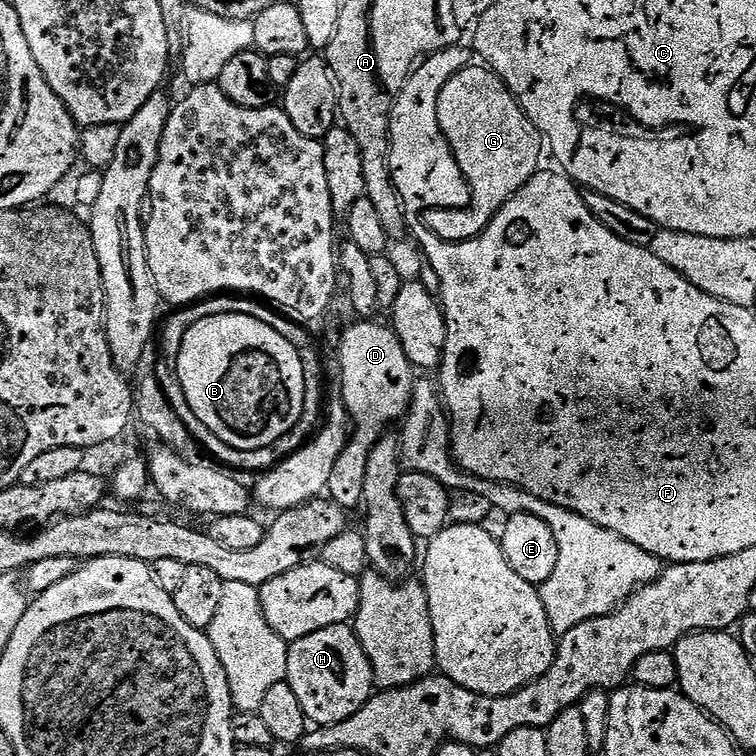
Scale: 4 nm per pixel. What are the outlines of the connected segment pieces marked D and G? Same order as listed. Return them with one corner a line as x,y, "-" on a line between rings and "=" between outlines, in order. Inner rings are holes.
364,318
360,324
352,324
340,336
340,392
343,397
342,403
348,410
350,417
351,432
348,437
348,444
342,450
338,462
334,462
334,471
330,473
330,482
326,489
327,499
333,500
338,506
345,510
352,508
359,509
364,502
364,487
366,486
366,462
370,462
370,450
380,440
384,428
387,424
403,421
408,414
408,407
412,401
411,395
404,396
360,396
363,392
368,392
371,388
380,388
384,380
408,380
411,381
414,376
414,369
410,361
406,358
406,350
403,344
392,331
387,323
375,324
377,321
372,318
=
484,64
468,65
442,88
438,122
468,180
469,207
428,208
421,213
421,223
448,243
473,240
484,232
505,202
539,171
544,139
501,77

